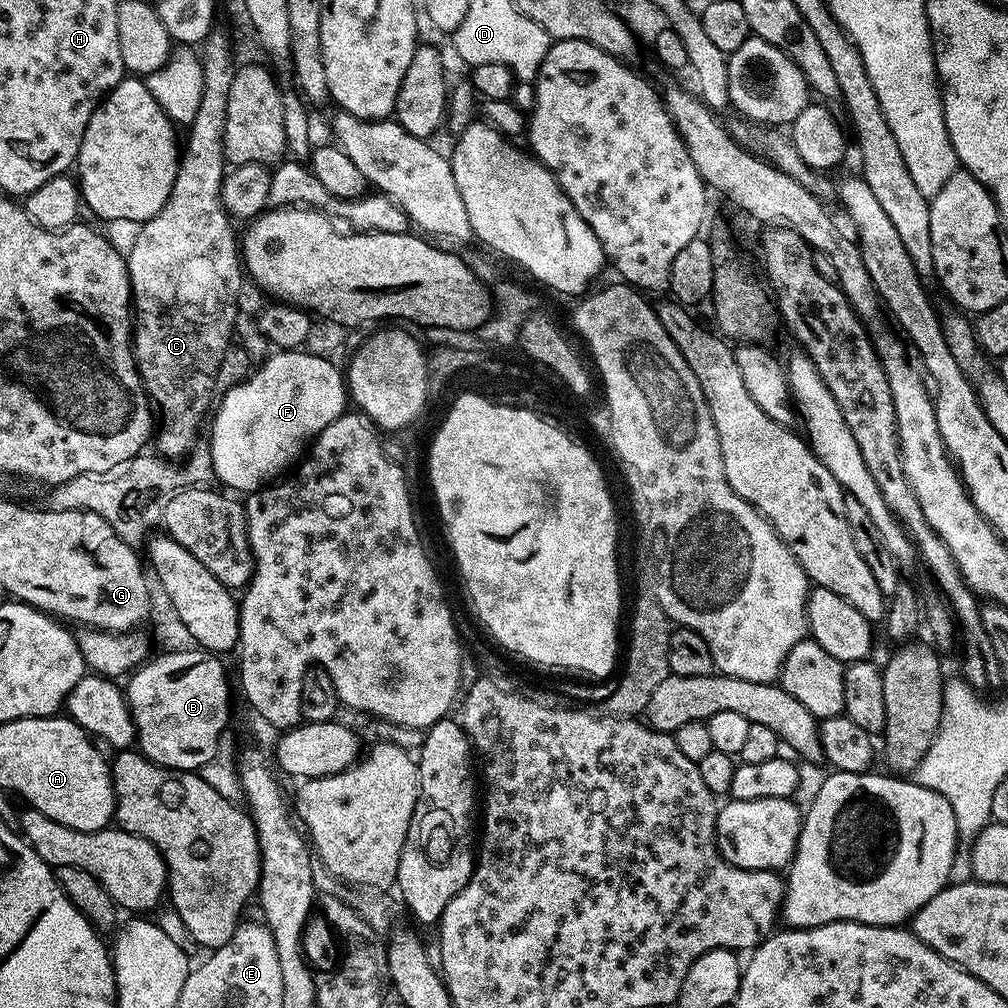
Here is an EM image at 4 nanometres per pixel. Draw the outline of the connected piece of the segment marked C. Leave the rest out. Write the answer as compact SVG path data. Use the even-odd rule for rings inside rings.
M220 26L213 27L211 34L199 45L198 55L204 75L202 102L198 106L198 114L194 114L194 122L187 125L188 141L182 144L180 164L176 167L176 181L170 190L170 198L166 198L162 210L158 210L154 218L139 225L140 233L133 238L132 249L126 252L134 309L132 355L136 357L136 370L140 374L147 399L158 413L158 427L154 432L155 451L173 462L191 453L198 442L199 436L196 435L200 432L200 423L204 415L206 420L213 407L212 392L217 391L218 366L222 358L229 355L228 343L236 328L236 295L242 281L238 236L232 233L233 221L220 200L226 175L226 102L230 102L230 86L234 86L238 61L232 57L232 44Z

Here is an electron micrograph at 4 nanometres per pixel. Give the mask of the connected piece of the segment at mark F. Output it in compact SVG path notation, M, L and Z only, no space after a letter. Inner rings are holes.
M280 350L272 355L276 356L270 357L261 368L259 365L247 380L223 393L224 401L220 409L219 404L215 409L216 417L215 412L211 417L212 471L215 479L225 484L225 489L233 488L228 489L233 493L254 493L287 473L297 463L309 441L346 412L346 380L335 363L312 350Z

